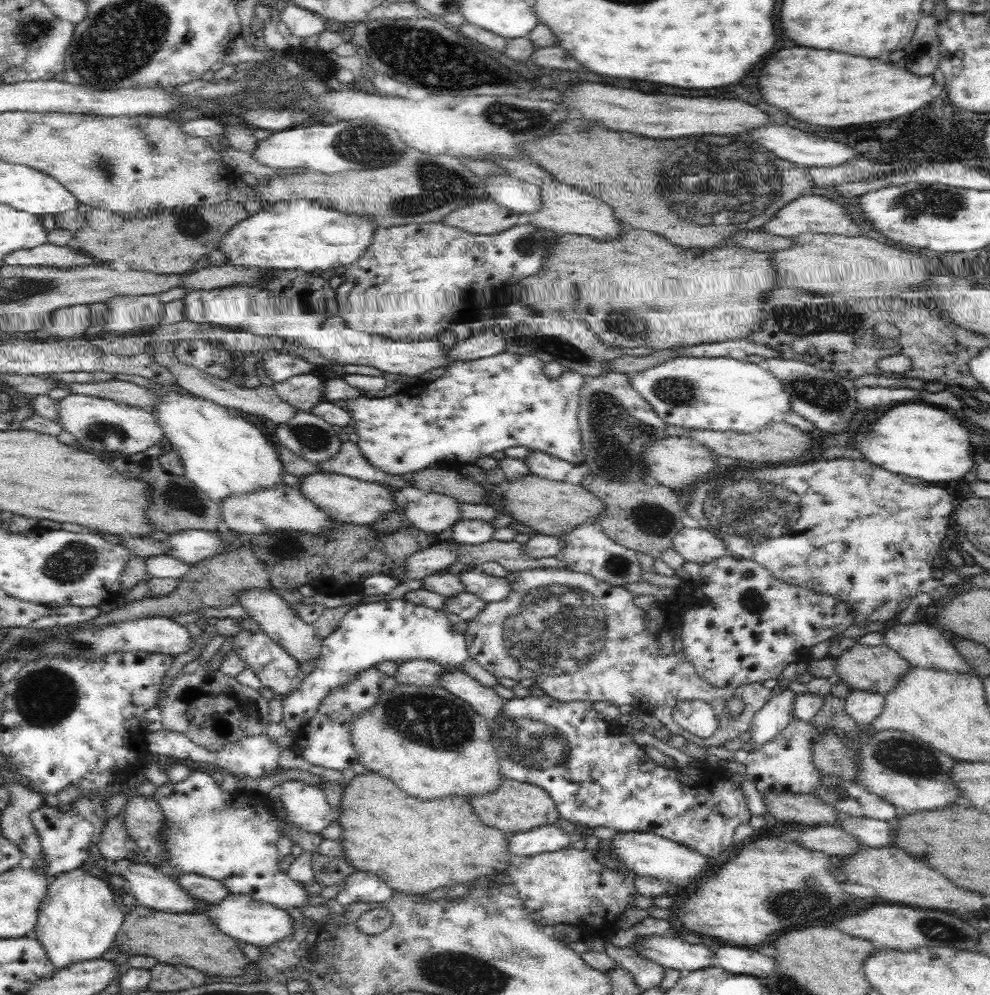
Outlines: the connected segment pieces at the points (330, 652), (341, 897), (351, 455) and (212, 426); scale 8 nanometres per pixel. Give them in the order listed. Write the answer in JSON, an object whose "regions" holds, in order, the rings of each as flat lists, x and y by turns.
{"regions":[[[381,600,370,604,357,604,356,608,344,616,340,627,332,632,331,636,323,639,320,656,316,660,318,663,310,674,305,675,296,694,278,700,282,706,282,726,296,735,312,718,322,698,328,696,330,689,346,686,346,682,354,682,354,678,361,673,361,670,376,668,378,663,392,661,399,665,402,662,418,660,438,663,440,666,456,666,469,658,467,651,464,634,457,631,456,626,450,622,448,615,442,609,430,609,406,600,392,600,392,602]],[[356,871,343,880,343,885,335,901,347,907,354,902,384,902,393,896,394,891,376,874]],[[341,442,337,451,324,460,315,462,320,473,333,473,357,478,364,482,390,484,396,488,411,486,404,475,390,476,381,470,376,470,361,457,354,442]],[[176,384,164,388,161,385,151,390,157,396,157,401,147,409,154,415,154,419,158,420,163,438,166,438,171,450,180,459,183,477,202,489,202,492,206,493,216,504,235,494,250,493,256,489,268,489,282,484,278,478,278,475,283,473,281,464,278,462,272,443,262,435,261,430,240,416,229,413,226,407,188,391,182,391]]]}

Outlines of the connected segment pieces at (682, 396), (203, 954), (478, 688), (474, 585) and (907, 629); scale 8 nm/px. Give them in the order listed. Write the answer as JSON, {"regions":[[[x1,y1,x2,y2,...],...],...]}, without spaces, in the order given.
{"regions":[[[672,357,672,360,630,374,629,383,634,392,650,405,654,414,663,422,690,430,736,430,740,434,752,434,764,430,772,418,778,418,782,412,788,412,789,393,784,383,778,382,777,378,760,364,747,360]],[[140,903,130,907,123,914,122,924,112,944,116,952,132,956,152,956,157,962,169,965,186,965,208,975,238,976,245,974,245,964,248,959,236,947,238,940,234,940,218,930,213,922,202,912,175,913,156,910]],[[465,672,440,674,438,687,467,702,476,712,486,716,488,722,497,720,502,703,506,702,500,699,491,688,482,686]],[[480,568,463,569,458,572,463,591,477,596,482,602,498,602,512,589,504,577,484,573]],[[896,623,892,627,885,628,881,632,881,635,884,639,883,646,896,651,912,667,928,667,931,669,954,671,956,673,973,674,973,667,970,667,968,662,965,662,965,659,961,658,957,648,954,648,952,642,949,640,949,636,926,624]]]}

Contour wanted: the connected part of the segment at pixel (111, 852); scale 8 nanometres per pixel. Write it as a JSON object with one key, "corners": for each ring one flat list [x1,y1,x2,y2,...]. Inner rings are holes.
{"corners":[[120,815,106,821,104,829,101,830,97,840,101,854,112,861,127,856,128,842,126,829,123,827]]}

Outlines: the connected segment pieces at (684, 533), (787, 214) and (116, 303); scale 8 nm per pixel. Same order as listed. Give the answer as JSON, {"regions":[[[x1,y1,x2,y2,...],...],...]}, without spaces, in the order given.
{"regions":[[[690,524,673,536,672,548,682,556,684,562,696,562,699,565,725,554,725,546,720,539]],[[800,196,790,201,788,205,782,206,770,222,766,222,760,231,774,236,792,237,800,233,814,233,827,235,842,235,845,237,862,236,856,222,850,220,850,216,844,212,840,204,834,204,832,200,824,200,822,196]],[[118,295,110,297,103,303,106,305,106,314,103,316,103,334,129,334,136,327,142,325,156,326,159,319,160,305,162,304,160,295]]]}

